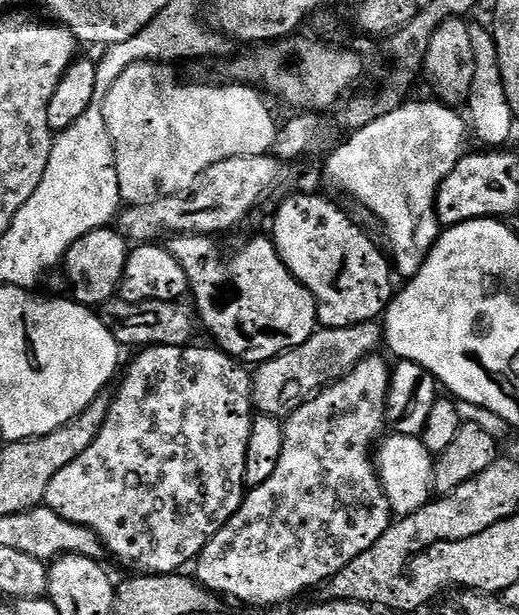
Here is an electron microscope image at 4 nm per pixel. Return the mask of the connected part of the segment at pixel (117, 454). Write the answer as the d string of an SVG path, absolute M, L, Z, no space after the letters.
M189 344L187 346L149 346L141 349L140 354L128 366L128 371L119 379L120 387L116 390L116 399L111 399L108 415L102 424L102 428L98 432L98 436L94 440L94 444L90 444L90 448L86 448L86 452L82 452L82 456L78 456L78 460L74 460L70 464L66 464L66 468L62 468L62 472L58 472L58 476L54 476L50 480L50 488L46 488L46 496L44 497L43 505L49 506L54 512L58 512L58 516L62 516L62 520L70 520L79 526L85 526L93 530L98 537L100 543L104 545L105 551L109 555L113 554L120 562L125 562L128 566L133 566L133 571L140 574L175 574L185 569L184 565L195 563L196 559L200 557L201 552L206 548L206 544L218 531L225 526L231 518L238 512L238 508L244 503L244 495L246 493L246 483L244 477L246 476L246 444L250 444L250 428L252 427L252 420L254 417L254 407L252 404L252 374L249 373L241 363L236 359L231 358L219 348L208 346L196 346L197 344Z

